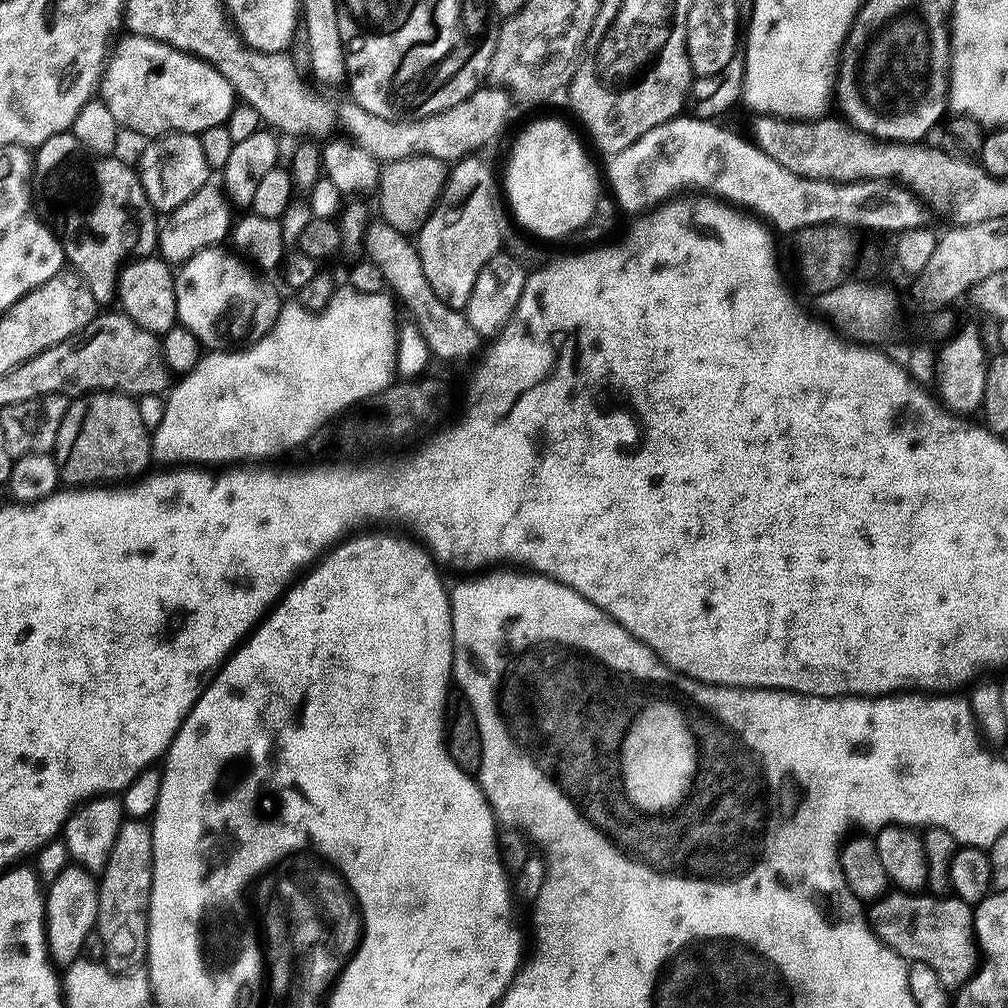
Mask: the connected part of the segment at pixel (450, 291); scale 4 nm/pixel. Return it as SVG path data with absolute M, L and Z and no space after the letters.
M465 158L451 165L448 180L444 183L442 202L432 209L427 222L420 227L418 233L422 270L435 290L436 297L444 301L449 309L463 309L467 305L474 282L484 269L484 263L502 248L502 192L498 187L497 177L495 180L491 170L476 159L480 158Z

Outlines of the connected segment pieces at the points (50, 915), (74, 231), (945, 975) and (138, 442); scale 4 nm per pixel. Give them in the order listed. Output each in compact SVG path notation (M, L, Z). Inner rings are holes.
M69 866L47 885L46 939L48 955L53 961L64 960L65 965L73 964L81 955L81 944L84 943L86 934L95 929L100 893L97 881L88 879L92 878L87 868Z
M71 131L59 132L45 144L39 145L36 160L39 171L41 168L48 179L48 200L52 203L52 212L56 215L57 222L60 223L58 232L62 237L64 254L67 257L71 252L76 252L76 248L80 248L80 240L84 240L84 236L92 232L92 216L96 216L96 207L92 200L94 160Z
M892 890L875 901L871 908L871 919L880 920L880 925L877 923L874 928L876 935L905 961L926 962L926 966L938 974L945 988L959 989L976 971L978 943L976 929L972 926L974 908L955 894L909 894L903 890Z
M117 390L93 391L87 400L88 409L80 420L80 429L72 440L72 449L69 450L68 457L62 460L63 483L68 486L88 484L93 481L91 478L95 472L113 472L114 475L120 476L123 472L138 472L146 467L148 460L153 459L152 437L149 428L142 422L137 401L131 395Z

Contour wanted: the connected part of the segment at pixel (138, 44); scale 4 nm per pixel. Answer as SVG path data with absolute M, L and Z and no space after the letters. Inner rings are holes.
M124 34L124 37L118 40L115 41L104 65L98 96L104 101L110 114L114 114L121 129L129 128L130 131L144 136L143 138L155 138L166 136L170 132L199 134L208 127L229 123L228 115L231 114L232 107L238 104L236 91L232 89L228 79L208 61L200 59L199 56L185 54L180 49L172 48L166 42L154 38Z

